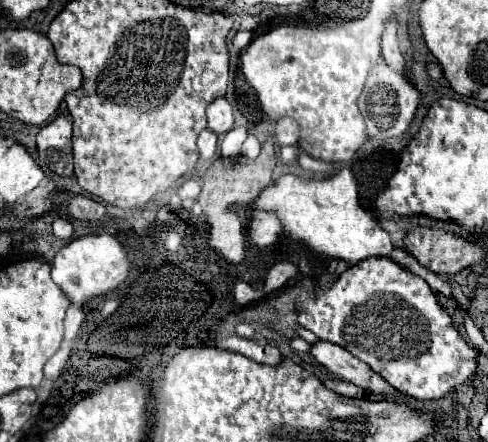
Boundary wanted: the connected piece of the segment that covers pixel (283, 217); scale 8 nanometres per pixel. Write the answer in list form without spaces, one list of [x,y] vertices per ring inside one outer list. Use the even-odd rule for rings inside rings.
[[[341,168],[337,174],[321,180],[283,174],[277,182],[259,192],[253,206],[257,210],[275,214],[283,226],[283,232],[291,240],[303,242],[311,250],[335,260],[343,260],[349,266],[371,256],[391,256],[393,252],[389,232],[381,228],[379,220],[369,210],[361,208],[357,182],[349,168]]]

